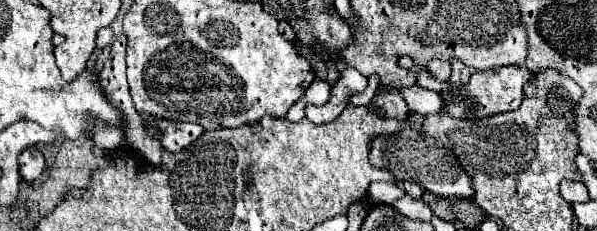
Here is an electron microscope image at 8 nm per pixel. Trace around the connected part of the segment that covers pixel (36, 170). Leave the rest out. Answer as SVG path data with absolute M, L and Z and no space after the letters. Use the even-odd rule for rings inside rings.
M29 147L21 153L21 161L19 161L19 173L25 181L33 183L45 169L45 157L37 147Z

